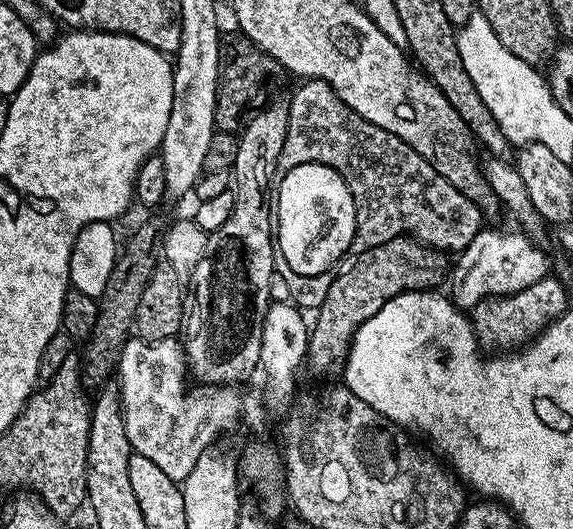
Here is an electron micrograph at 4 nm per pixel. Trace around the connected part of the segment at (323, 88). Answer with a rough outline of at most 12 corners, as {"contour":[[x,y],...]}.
{"contour":[[321,79],[288,100],[278,172],[322,163],[355,201],[350,256],[459,253],[483,212]]}

